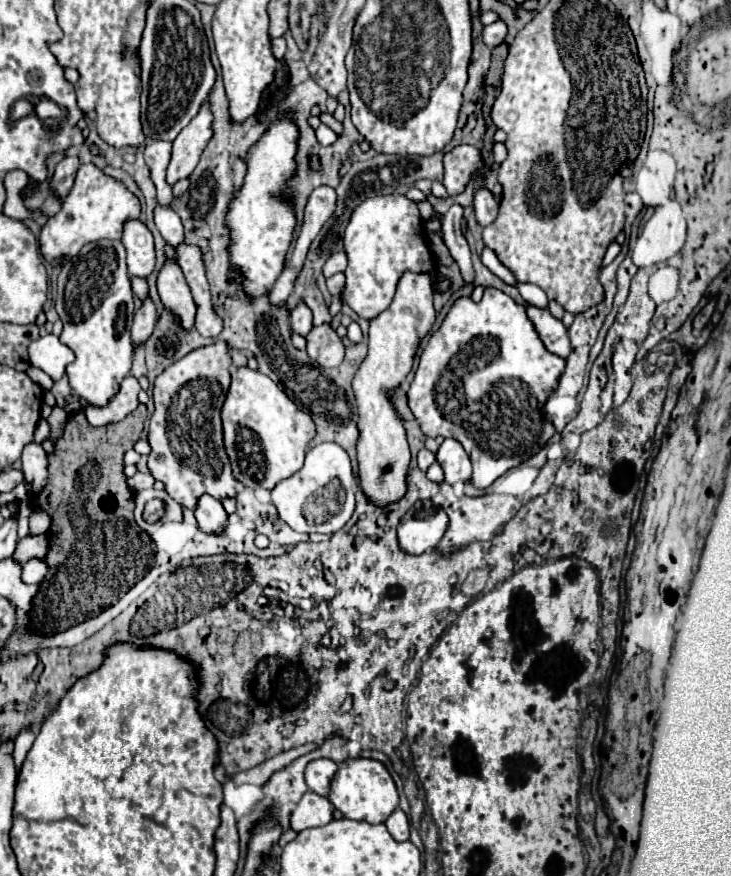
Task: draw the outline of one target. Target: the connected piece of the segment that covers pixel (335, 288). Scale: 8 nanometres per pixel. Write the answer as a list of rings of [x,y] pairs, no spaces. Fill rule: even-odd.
[[[343,272],[333,274],[331,278],[327,278],[327,284],[329,284],[329,292],[331,292],[331,296],[341,294],[341,288],[345,286],[345,274],[343,274]]]

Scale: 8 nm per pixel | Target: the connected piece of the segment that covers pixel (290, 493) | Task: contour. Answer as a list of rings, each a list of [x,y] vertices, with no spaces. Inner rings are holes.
[[[323,442],[323,444],[317,444],[317,446],[311,446],[307,452],[305,452],[305,464],[299,472],[295,472],[291,478],[285,478],[281,480],[273,490],[271,490],[271,498],[273,498],[273,504],[279,512],[279,516],[297,532],[335,532],[339,528],[343,528],[347,524],[347,520],[351,518],[353,510],[355,510],[355,494],[353,494],[353,486],[355,486],[355,478],[353,478],[353,470],[351,470],[351,462],[349,462],[349,456],[347,452],[339,446],[339,444],[333,444],[333,442]],[[333,478],[339,478],[339,482],[343,484],[345,492],[347,492],[347,498],[345,498],[345,504],[341,506],[341,510],[331,516],[327,522],[323,524],[307,524],[305,520],[305,514],[303,514],[303,508],[305,508],[305,500],[317,490],[317,488],[323,488],[327,482],[331,482]]]

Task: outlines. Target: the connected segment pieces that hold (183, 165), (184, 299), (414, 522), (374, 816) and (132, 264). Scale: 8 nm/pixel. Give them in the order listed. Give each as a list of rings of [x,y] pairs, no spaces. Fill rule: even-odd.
[[[203,102],[197,116],[173,140],[173,154],[167,168],[169,184],[175,184],[177,180],[191,176],[193,168],[201,158],[201,152],[205,150],[209,138],[213,136],[211,122],[213,122],[213,112],[209,108],[209,102]]]
[[[165,244],[165,260],[157,272],[157,292],[165,308],[169,308],[173,314],[179,316],[181,326],[191,328],[195,316],[195,304],[189,286],[185,282],[185,276],[175,260],[177,260],[175,248],[171,244]]]
[[[431,500],[417,502],[401,518],[399,524],[399,544],[407,554],[421,554],[435,548],[447,530],[449,518],[443,508],[435,506]]]
[[[357,758],[347,768],[339,768],[337,774],[333,776],[329,802],[345,818],[363,820],[363,822],[369,822],[369,824],[381,824],[397,808],[399,794],[397,794],[397,788],[395,788],[395,782],[393,782],[391,774],[387,772],[387,768],[381,762]]]
[[[129,218],[123,222],[121,242],[127,250],[127,270],[131,276],[147,278],[155,270],[153,236],[141,220]]]

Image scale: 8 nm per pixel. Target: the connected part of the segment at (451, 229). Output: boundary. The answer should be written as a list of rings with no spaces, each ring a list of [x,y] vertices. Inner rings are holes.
[[[453,204],[453,206],[449,208],[449,212],[445,214],[443,224],[441,224],[441,236],[443,236],[445,246],[447,246],[449,252],[451,252],[453,260],[459,264],[463,280],[473,286],[475,272],[473,272],[473,262],[471,262],[469,244],[467,244],[465,236],[461,234],[461,218],[463,218],[463,206]]]

